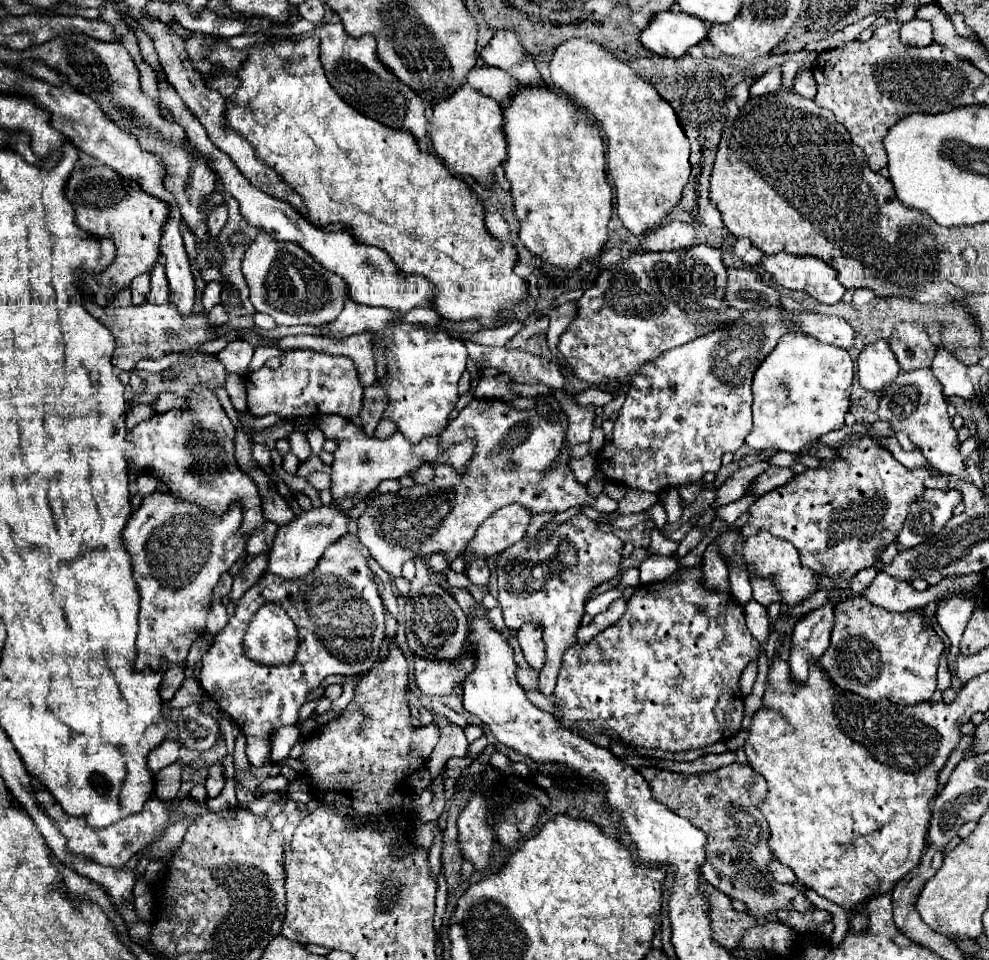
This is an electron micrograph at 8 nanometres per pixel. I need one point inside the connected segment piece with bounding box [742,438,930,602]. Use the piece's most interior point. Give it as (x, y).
(840, 517)

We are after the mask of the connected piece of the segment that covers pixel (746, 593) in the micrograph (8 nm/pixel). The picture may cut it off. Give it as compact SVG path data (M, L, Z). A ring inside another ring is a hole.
M730 568L730 586L732 586L732 596L744 606L748 600L752 600L752 586L746 570Z

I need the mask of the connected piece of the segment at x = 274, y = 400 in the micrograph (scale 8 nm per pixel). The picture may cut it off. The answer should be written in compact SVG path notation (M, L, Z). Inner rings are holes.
M286 350L280 356L282 364L272 370L262 366L260 370L248 374L246 396L248 396L248 412L254 416L278 414L284 420L318 420L326 414L338 414L342 418L352 418L360 412L362 406L362 384L358 382L356 366L346 356L330 356L314 350Z

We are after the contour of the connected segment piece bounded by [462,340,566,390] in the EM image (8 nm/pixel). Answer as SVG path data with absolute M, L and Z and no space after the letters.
M468 340L462 341L478 370L498 370L510 374L512 380L522 384L544 382L554 390L564 390L566 378L562 374L560 364L556 364L554 360L518 348L492 348Z

